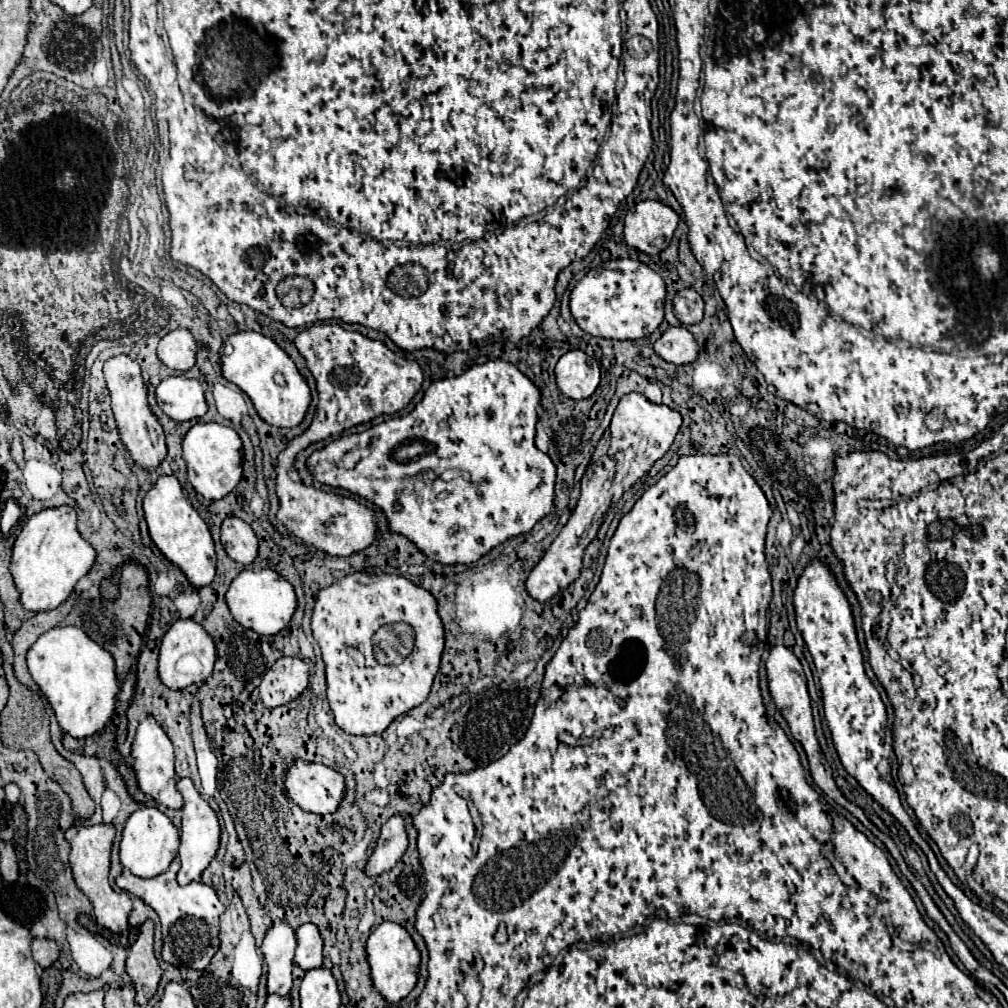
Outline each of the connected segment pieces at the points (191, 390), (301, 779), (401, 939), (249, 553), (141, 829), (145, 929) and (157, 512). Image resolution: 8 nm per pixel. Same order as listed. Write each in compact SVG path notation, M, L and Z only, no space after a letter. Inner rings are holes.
M182 374L162 380L156 388L156 398L162 410L178 422L200 418L208 410L206 390L202 382L186 378Z
M294 762L286 770L286 792L302 810L334 814L346 796L346 778L324 764Z
M382 922L366 942L366 952L368 952L368 964L370 964L370 974L372 982L378 988L378 992L388 1000L388 1002L398 1002L406 998L412 988L418 982L420 974L420 950L414 944L412 936L404 926L396 922Z
M226 518L222 522L222 544L228 556L240 564L252 564L258 556L258 538L250 524L240 518Z
M142 806L128 818L124 826L120 842L120 862L124 868L128 868L132 874L140 878L154 878L158 874L164 874L164 870L168 870L170 862L178 854L178 846L180 846L180 830L174 826L174 822L158 808Z
M146 920L132 946L128 946L126 972L134 980L136 1002L146 1004L158 990L162 968L154 956L154 922Z
M168 474L160 476L158 482L146 492L144 514L146 514L150 538L160 548L160 552L188 576L190 584L194 588L202 588L210 584L214 578L214 566L216 566L214 540L208 530L208 524L188 502L176 476L168 476Z

